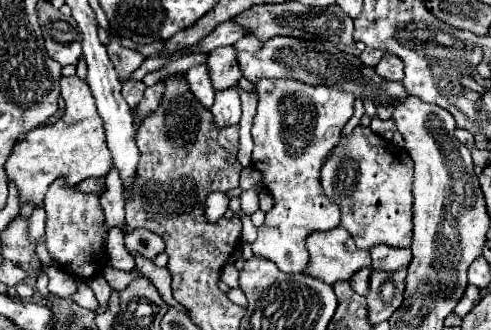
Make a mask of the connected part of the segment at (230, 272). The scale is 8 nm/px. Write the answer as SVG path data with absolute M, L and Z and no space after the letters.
M228 263L223 268L221 281L230 288L239 288L239 271L232 263Z

